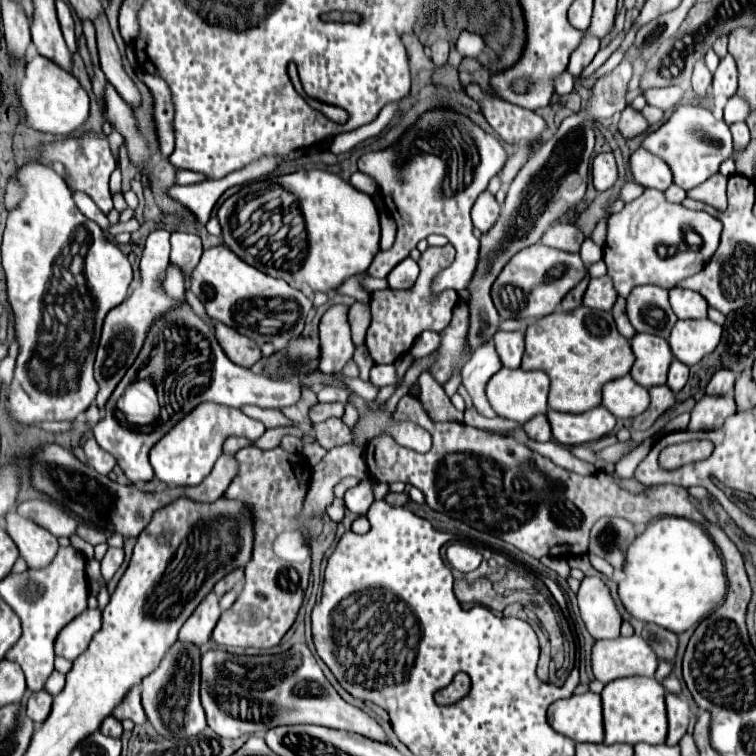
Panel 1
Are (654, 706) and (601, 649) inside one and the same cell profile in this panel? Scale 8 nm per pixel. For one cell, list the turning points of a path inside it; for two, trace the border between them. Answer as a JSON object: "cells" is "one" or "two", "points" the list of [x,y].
{"cells":"two","points":[[605,686],[608,683],[614,681],[614,679],[621,679],[626,677],[644,676],[655,678]]}

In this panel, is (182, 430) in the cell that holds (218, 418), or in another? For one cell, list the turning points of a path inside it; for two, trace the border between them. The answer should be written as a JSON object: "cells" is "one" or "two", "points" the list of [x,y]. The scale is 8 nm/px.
{"cells":"one","points":[[204,430]]}

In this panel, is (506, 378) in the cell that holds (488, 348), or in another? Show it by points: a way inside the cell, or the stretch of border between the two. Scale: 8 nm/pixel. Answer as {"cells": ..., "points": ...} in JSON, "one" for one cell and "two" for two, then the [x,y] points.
{"cells":"two","points":[[497,416],[496,411],[494,411],[494,409],[492,409],[492,406],[489,404],[488,396],[486,395],[486,387],[488,381],[503,366]]}

